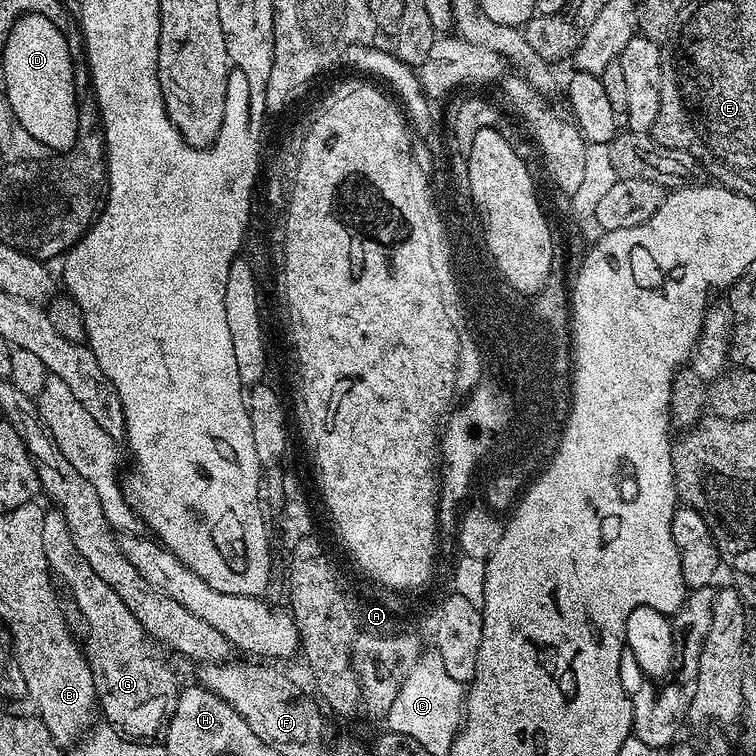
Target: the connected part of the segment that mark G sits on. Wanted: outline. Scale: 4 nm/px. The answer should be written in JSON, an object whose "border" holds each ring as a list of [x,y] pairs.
{"border":[[[55,506],[49,507],[42,518],[42,548],[46,550],[48,567],[53,577],[72,591],[72,600],[76,603],[85,626],[88,627],[86,655],[94,678],[99,711],[101,713],[104,711],[108,715],[105,716],[107,723],[125,737],[137,742],[155,737],[152,735],[156,731],[159,733],[165,727],[172,711],[176,709],[176,700],[182,691],[181,685],[176,685],[175,674],[164,665],[163,658],[156,653],[157,645],[142,626],[142,622],[138,622],[138,618],[130,614],[130,606],[126,606],[126,602],[122,602],[122,598],[118,598],[118,594],[114,594],[114,590],[110,590],[110,586],[106,586],[102,578],[98,578],[90,562],[82,558],[78,546],[74,546],[74,534],[70,534],[70,526],[66,526],[66,518],[62,518],[60,509]]]}

